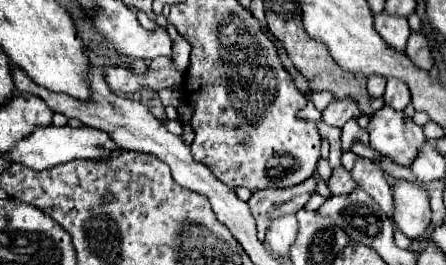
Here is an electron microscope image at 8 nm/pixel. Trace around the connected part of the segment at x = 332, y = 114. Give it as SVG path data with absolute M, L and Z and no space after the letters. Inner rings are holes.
M334 100L324 112L322 112L322 120L328 126L336 126L342 128L350 118L358 118L362 112L356 108L356 104L352 104L350 100Z

